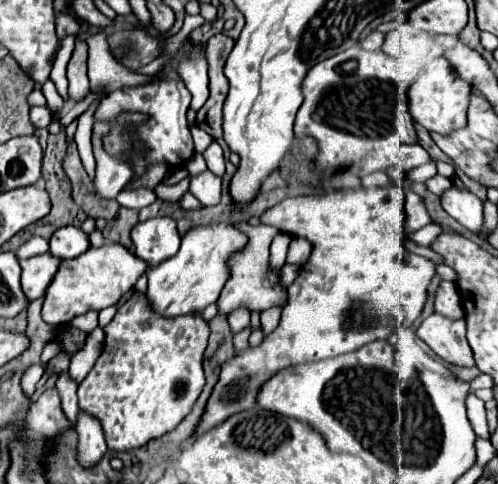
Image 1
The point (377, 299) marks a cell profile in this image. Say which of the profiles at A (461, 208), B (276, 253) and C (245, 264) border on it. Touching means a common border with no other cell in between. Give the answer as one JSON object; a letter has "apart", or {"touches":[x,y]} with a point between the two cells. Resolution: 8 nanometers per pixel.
{"A":"apart","B":{"touches":[287,233]},"C":{"touches":[272,225]}}

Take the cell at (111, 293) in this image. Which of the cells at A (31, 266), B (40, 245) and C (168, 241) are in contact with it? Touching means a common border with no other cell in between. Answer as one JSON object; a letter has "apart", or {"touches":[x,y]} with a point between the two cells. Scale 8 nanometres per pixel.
{"A":{"touches":[51,279]},"B":"apart","C":{"touches":[140,258]}}

